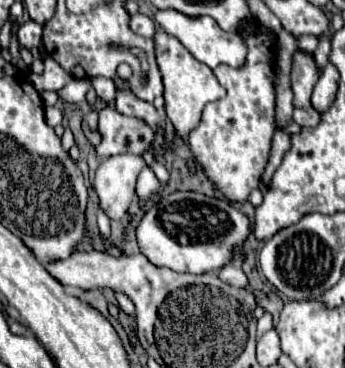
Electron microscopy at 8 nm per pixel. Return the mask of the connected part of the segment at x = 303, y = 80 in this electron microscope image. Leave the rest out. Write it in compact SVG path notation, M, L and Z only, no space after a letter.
M296 52L294 54L294 66L292 66L292 90L294 90L294 106L298 108L310 108L310 96L312 88L318 82L320 72L314 64L314 56Z

